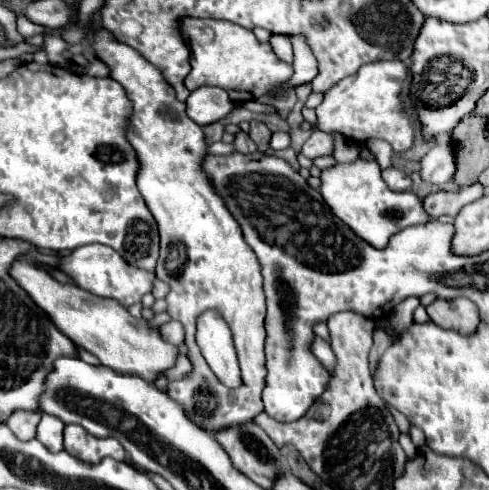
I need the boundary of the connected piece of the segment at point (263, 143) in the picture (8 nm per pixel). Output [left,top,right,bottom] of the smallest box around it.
[249,120,271,152]

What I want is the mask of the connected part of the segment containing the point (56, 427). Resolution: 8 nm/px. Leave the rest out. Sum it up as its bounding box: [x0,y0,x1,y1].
[37,414,65,452]

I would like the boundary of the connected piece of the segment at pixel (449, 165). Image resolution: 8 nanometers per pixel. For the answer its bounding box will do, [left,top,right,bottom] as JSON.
[421,142,457,184]

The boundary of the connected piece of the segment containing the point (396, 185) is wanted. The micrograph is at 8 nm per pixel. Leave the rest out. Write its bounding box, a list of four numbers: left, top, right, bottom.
[383,168,411,192]

